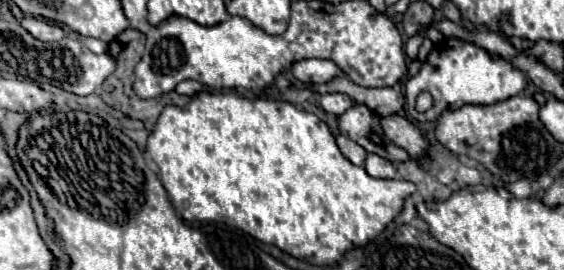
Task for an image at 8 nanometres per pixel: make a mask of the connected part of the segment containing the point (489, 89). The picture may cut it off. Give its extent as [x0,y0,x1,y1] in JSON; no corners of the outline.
[405,38,529,122]

